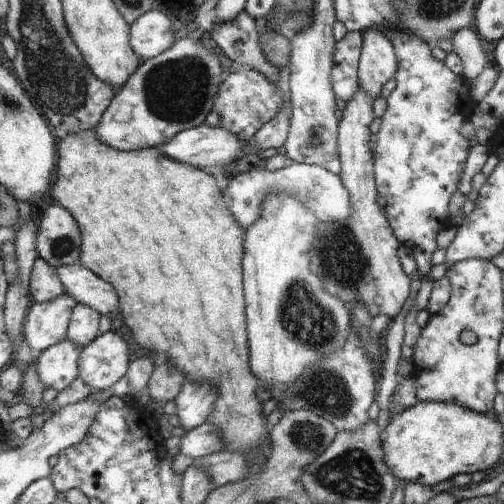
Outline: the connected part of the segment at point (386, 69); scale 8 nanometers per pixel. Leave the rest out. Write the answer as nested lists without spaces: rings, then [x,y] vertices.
[[[364,29],[361,33],[361,55],[358,59],[359,88],[376,99],[382,86],[394,78],[398,70],[395,48],[386,34],[378,29]]]

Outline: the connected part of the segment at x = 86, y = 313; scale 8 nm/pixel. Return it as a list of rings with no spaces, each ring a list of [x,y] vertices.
[[[78,304],[73,308],[67,338],[85,347],[98,336],[101,314],[91,306]]]

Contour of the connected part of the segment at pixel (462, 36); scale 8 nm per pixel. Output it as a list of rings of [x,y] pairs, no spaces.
[[[472,29],[457,30],[451,37],[452,53],[456,53],[463,64],[462,76],[468,82],[474,80],[487,66],[488,60],[483,41]]]

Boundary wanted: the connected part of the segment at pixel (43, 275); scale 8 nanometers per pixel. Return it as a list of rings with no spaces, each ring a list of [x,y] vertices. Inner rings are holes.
[[[42,257],[33,262],[29,278],[29,296],[33,303],[50,302],[65,291],[57,270]]]

